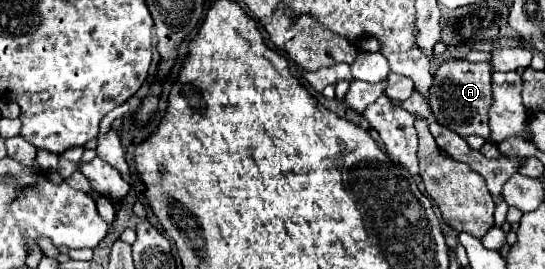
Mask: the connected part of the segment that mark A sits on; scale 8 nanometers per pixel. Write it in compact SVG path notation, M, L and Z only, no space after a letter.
M467 60L443 62L437 68L431 86L431 112L435 120L463 138L477 134L491 142L491 130L487 124L487 108L491 108L491 74L493 70L489 62Z

